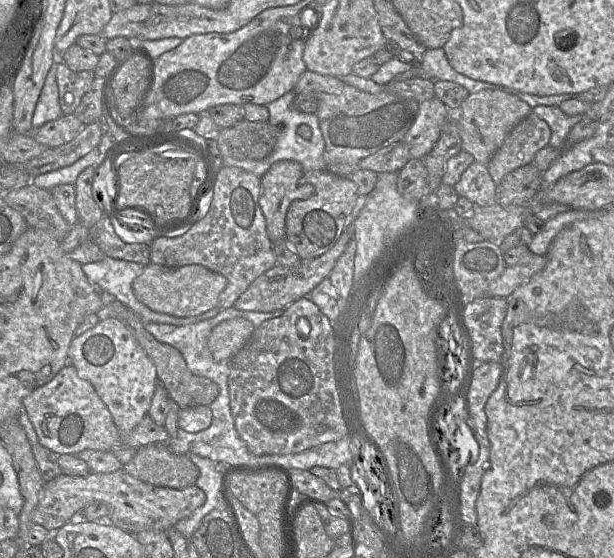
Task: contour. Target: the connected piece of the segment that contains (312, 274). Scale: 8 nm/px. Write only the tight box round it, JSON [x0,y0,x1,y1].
[234,196,367,312]

